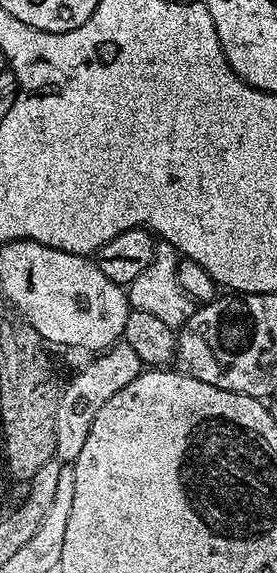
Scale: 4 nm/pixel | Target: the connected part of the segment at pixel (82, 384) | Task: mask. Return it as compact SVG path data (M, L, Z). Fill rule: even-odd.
M118 342L113 347L108 347L106 351L96 354L92 363L87 363L68 383L62 384L65 393L66 405L62 406L57 418L57 445L54 462L74 464L77 453L85 446L86 439L89 438L89 429L93 429L93 417L101 413L101 405L113 397L113 393L121 393L129 381L133 381L145 370L145 364L133 349L125 342Z

